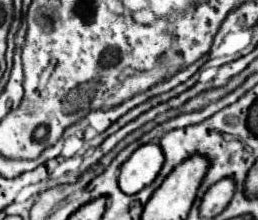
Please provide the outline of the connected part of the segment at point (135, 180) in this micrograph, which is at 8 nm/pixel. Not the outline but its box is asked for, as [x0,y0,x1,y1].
[119,144,163,194]

